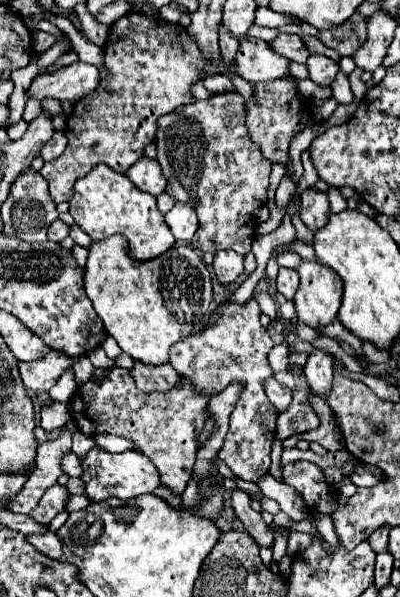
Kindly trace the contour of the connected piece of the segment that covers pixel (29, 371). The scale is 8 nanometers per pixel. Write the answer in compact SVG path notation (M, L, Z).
M50 351L44 359L36 359L30 363L18 363L18 371L22 377L22 383L28 391L50 391L54 383L58 381L60 373L68 367L72 367L72 359L66 357L60 351Z

